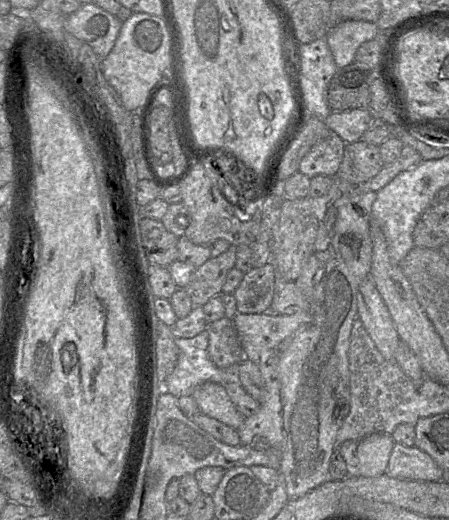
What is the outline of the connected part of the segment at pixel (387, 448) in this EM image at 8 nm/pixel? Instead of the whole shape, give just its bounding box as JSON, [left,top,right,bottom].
[358,433,394,477]

